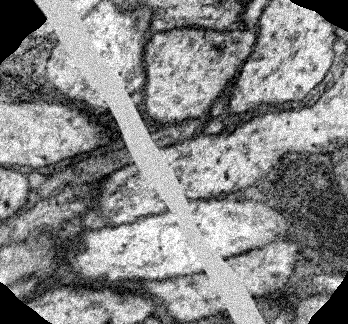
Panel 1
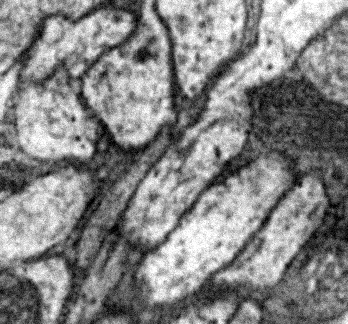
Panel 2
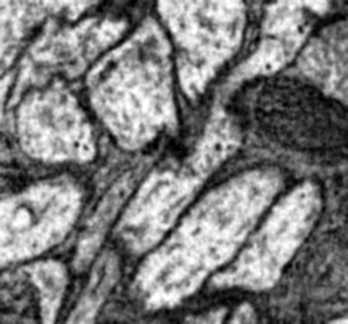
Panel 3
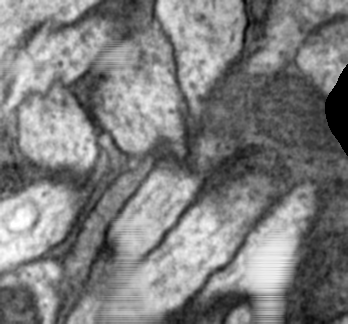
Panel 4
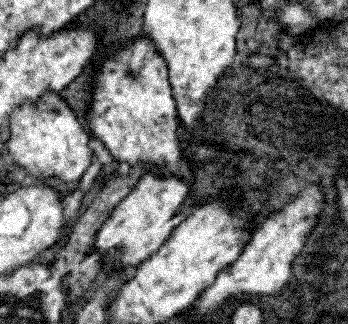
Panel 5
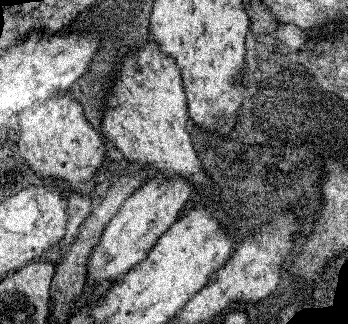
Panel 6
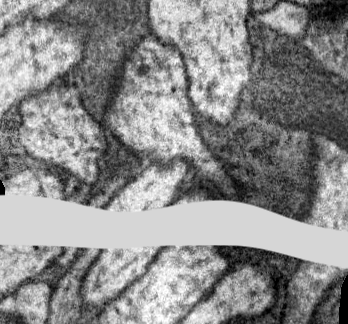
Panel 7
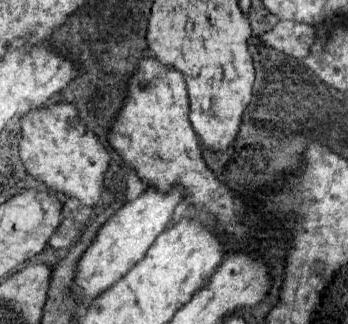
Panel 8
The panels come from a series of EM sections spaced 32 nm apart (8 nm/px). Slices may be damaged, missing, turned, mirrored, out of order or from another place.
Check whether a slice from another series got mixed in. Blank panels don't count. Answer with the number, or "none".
none

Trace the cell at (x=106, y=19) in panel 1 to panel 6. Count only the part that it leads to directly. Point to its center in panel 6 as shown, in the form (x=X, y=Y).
(x=55, y=138)

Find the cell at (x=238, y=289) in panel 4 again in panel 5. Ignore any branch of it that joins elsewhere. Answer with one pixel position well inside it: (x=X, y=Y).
(x=265, y=265)

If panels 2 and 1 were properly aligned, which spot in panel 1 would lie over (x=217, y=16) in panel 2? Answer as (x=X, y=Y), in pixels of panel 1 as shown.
(x=300, y=62)

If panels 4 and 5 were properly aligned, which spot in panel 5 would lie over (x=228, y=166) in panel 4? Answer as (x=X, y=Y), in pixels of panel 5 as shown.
(x=219, y=170)

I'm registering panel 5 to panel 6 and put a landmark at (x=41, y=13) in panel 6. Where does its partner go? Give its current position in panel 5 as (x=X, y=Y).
(x=32, y=17)

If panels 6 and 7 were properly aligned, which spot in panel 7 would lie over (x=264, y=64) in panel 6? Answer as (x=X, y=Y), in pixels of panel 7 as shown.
(x=264, y=44)

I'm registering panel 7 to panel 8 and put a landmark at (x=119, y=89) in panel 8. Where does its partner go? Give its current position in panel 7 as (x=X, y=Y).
(x=119, y=76)

